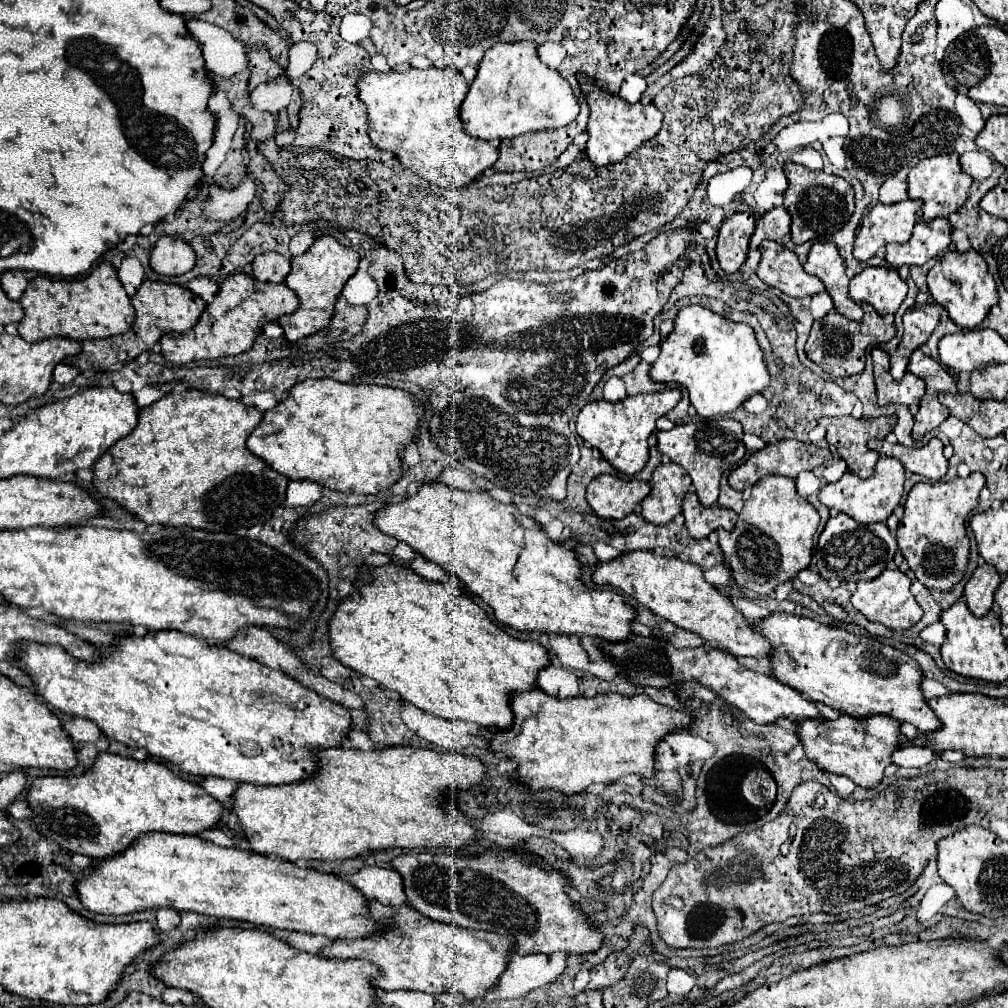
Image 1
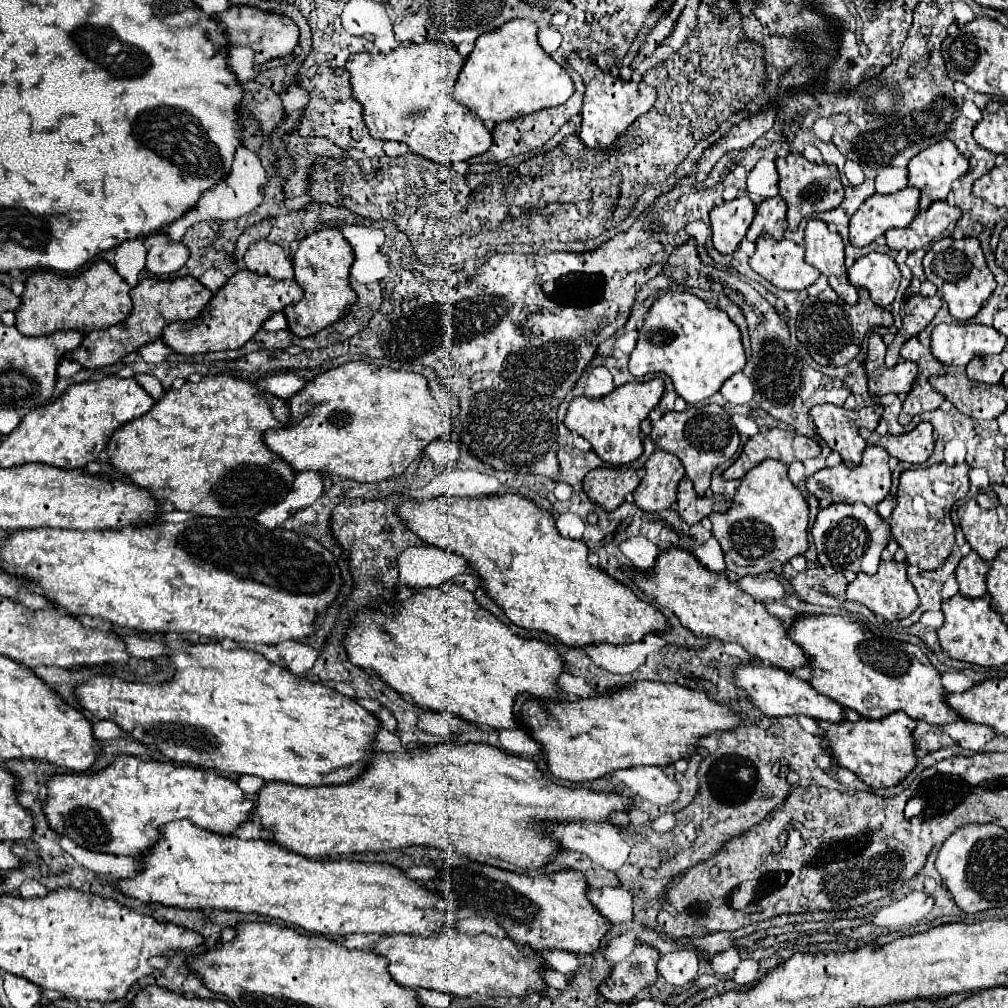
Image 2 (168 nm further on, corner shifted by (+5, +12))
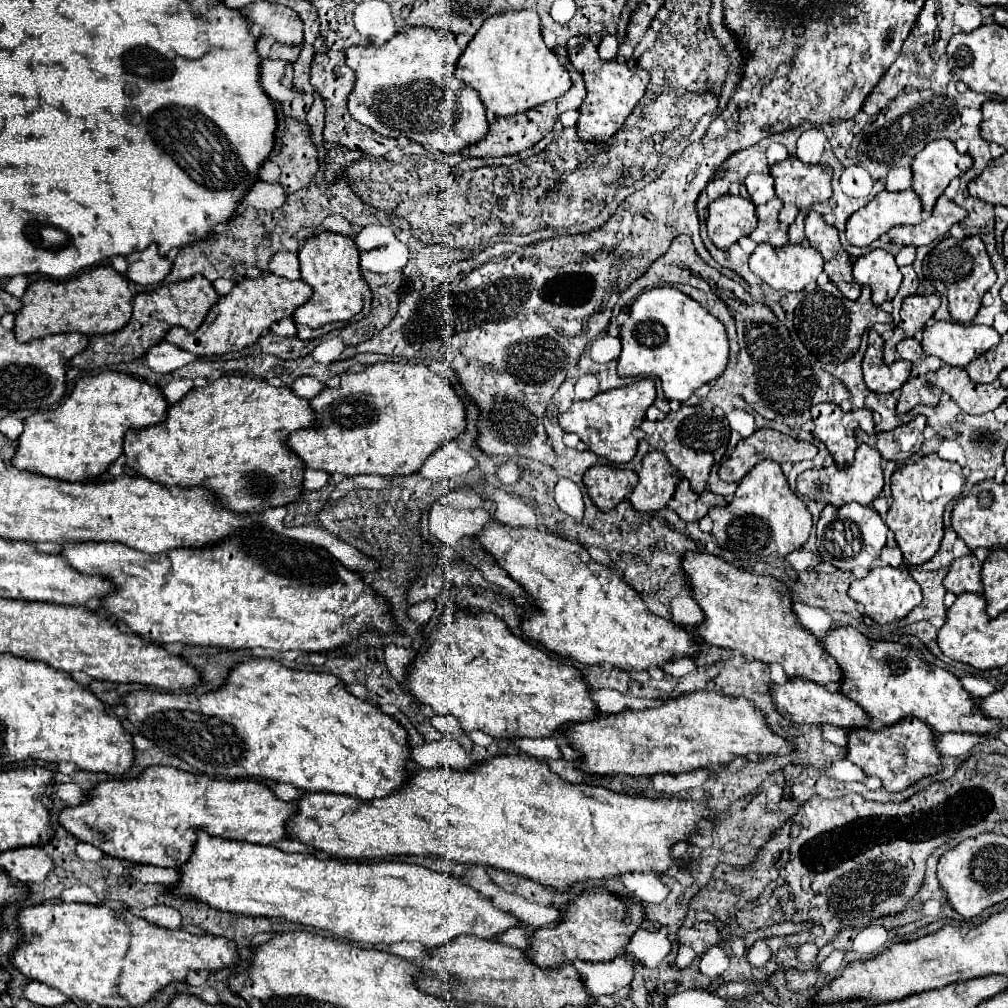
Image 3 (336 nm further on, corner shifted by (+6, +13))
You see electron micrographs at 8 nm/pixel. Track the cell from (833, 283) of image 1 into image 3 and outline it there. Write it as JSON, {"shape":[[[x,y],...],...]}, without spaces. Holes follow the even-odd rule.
{"shape":[[[836,259],[836,261],[832,261],[832,263],[828,263],[826,267],[824,267],[824,271],[828,273],[828,277],[830,277],[830,281],[844,293],[844,297],[848,297],[848,299],[858,299],[858,295],[860,295],[860,285],[852,279],[852,271],[848,269],[848,267],[844,267],[844,261],[840,263],[842,259]]]}

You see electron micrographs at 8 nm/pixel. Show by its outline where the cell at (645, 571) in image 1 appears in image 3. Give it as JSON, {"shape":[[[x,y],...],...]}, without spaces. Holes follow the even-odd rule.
{"shape":[[[696,551],[684,553],[682,569],[688,577],[694,601],[704,611],[704,621],[696,631],[708,645],[726,647],[762,663],[780,663],[788,677],[810,679],[818,685],[840,681],[836,661],[822,649],[812,633],[802,629],[792,611],[792,599],[780,581],[752,575],[716,555]]]}

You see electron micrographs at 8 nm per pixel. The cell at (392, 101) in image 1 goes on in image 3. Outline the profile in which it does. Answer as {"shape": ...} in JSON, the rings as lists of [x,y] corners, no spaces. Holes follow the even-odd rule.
{"shape":[[[410,29],[408,33],[398,33],[394,39],[382,47],[350,47],[346,51],[346,65],[356,73],[356,85],[348,97],[348,113],[384,137],[408,137],[420,143],[424,149],[436,149],[444,153],[460,153],[472,143],[478,143],[488,133],[488,121],[484,105],[478,93],[456,79],[456,63],[462,55],[456,37],[450,31],[424,31]]]}

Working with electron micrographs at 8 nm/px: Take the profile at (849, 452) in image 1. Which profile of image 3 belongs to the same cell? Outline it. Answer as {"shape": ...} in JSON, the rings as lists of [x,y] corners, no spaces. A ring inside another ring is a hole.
{"shape":[[[818,403],[812,407],[812,419],[816,425],[812,435],[828,447],[840,469],[854,463],[854,453],[858,447],[854,431],[844,425],[842,417],[844,411],[834,403]]]}

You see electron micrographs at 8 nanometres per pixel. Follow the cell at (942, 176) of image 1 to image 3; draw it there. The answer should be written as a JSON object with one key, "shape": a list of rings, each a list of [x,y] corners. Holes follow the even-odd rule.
{"shape":[[[950,139],[928,143],[912,163],[912,189],[920,195],[924,211],[930,213],[948,183],[954,177],[964,175],[970,167],[970,155],[958,153]]]}

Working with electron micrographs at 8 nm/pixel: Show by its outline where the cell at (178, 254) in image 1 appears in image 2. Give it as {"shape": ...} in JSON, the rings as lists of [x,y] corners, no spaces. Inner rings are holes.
{"shape":[[[153,234],[143,240],[147,248],[147,264],[145,268],[155,276],[167,276],[177,272],[189,258],[189,250],[177,242],[171,244],[165,234]]]}

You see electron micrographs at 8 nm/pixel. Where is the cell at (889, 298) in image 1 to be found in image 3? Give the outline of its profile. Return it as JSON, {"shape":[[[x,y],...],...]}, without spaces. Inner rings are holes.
{"shape":[[[874,249],[854,261],[854,281],[872,289],[876,305],[892,301],[902,283],[902,273],[894,261],[894,255],[884,249]]]}

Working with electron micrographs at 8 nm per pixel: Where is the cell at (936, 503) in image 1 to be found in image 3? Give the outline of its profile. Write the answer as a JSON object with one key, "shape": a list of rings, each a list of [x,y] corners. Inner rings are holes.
{"shape":[[[936,453],[922,457],[916,463],[904,465],[892,475],[892,497],[894,503],[886,515],[886,525],[894,531],[896,543],[904,553],[904,561],[912,567],[930,561],[944,537],[944,507],[960,497],[966,479],[962,477],[962,467],[958,463],[950,463],[940,459]]]}

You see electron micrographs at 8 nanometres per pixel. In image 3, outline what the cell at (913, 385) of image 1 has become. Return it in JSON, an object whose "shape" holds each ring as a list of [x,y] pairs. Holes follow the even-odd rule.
{"shape":[[[870,329],[868,351],[864,353],[864,361],[862,361],[864,381],[868,389],[874,393],[892,393],[906,383],[912,363],[896,361],[896,365],[886,365],[882,361],[882,347],[884,347],[884,339],[874,329]]]}

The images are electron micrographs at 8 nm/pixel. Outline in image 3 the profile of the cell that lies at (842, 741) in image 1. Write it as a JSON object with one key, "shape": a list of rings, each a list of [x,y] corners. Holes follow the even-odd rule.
{"shape":[[[912,715],[880,731],[872,731],[864,727],[850,729],[846,759],[856,763],[866,775],[878,777],[886,791],[904,791],[908,785],[916,783],[918,779],[942,769],[940,753],[934,749],[934,735],[930,727],[926,727],[926,723],[922,723]]]}

